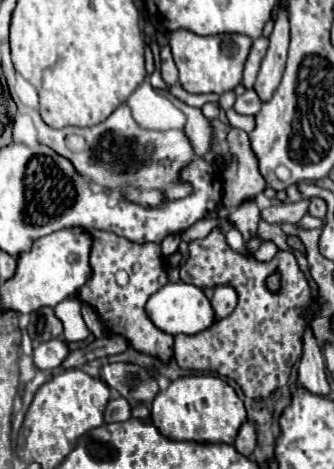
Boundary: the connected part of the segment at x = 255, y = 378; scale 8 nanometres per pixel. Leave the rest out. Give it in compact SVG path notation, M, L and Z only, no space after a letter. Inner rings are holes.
M214 228L202 240L192 240L188 244L188 252L190 252L190 258L180 268L180 280L186 282L186 284L194 284L202 290L222 286L222 284L230 284L238 294L238 306L230 316L226 316L224 320L210 326L210 330L202 330L202 334L192 334L192 336L178 334L174 338L174 358L176 358L178 366L184 368L184 370L204 370L204 372L216 372L220 376L232 378L240 384L240 388L244 390L244 394L248 398L270 396L276 388L280 388L288 382L288 374L290 374L292 366L300 360L302 332L304 332L304 326L306 326L304 312L306 312L306 306L310 306L310 300L312 300L310 284L304 278L304 274L300 272L294 254L290 250L280 250L270 262L258 262L252 256L244 256L244 254L234 252L228 246L224 232L220 228ZM276 270L282 274L282 290L278 294L270 294L266 290L264 280Z

